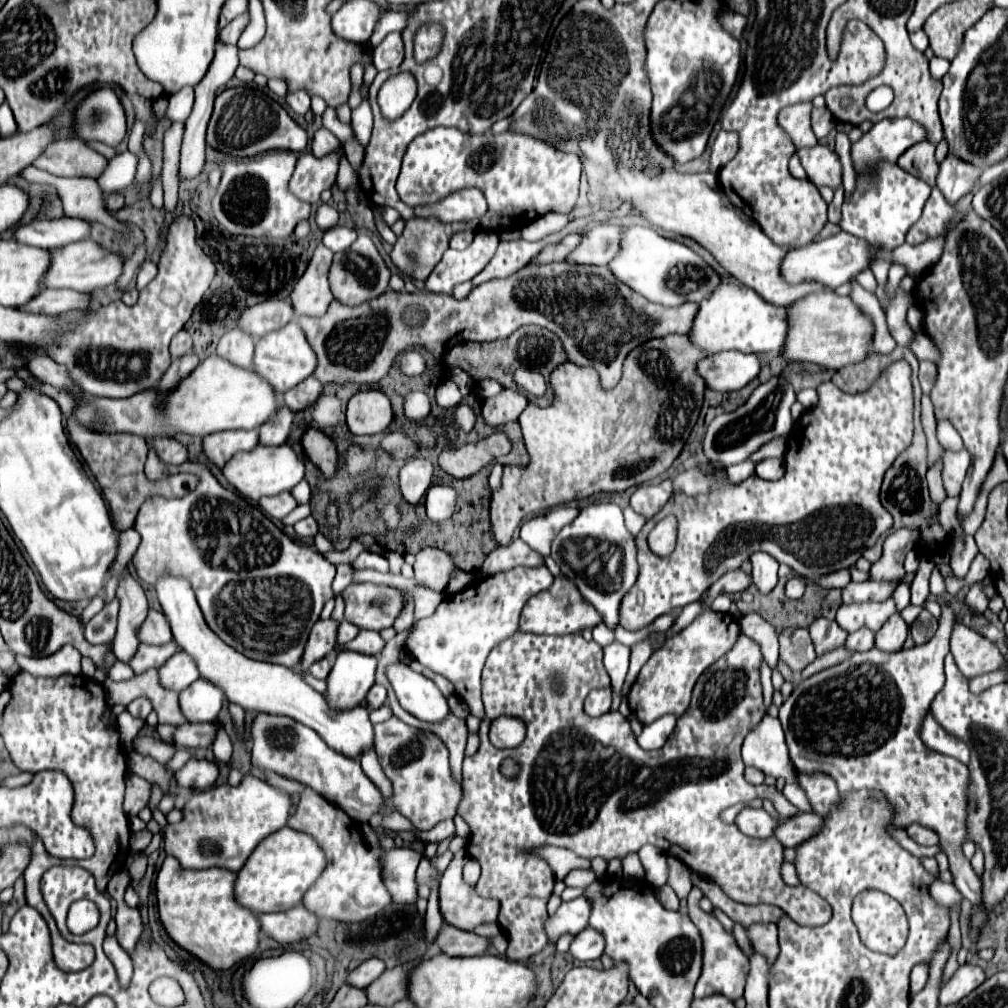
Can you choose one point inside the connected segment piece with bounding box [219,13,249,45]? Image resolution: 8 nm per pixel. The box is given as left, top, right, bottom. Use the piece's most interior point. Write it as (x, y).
(229, 35)

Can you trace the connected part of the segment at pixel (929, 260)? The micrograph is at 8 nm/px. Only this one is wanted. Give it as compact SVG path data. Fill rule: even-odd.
M931 237L923 241L921 245L899 245L892 251L893 263L901 263L907 267L907 274L911 275L916 272L927 271L943 253L945 237Z

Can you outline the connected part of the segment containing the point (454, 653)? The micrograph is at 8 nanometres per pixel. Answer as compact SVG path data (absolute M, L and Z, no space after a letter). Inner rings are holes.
M543 565L513 567L511 571L485 577L483 581L469 585L465 591L443 599L431 617L417 621L407 639L407 649L421 665L447 677L455 685L455 695L469 705L469 711L483 717L481 669L489 651L519 629L519 617L525 603L533 595L549 589L551 583L553 575Z

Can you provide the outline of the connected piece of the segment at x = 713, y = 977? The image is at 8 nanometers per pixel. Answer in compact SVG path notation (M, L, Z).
M693 887L691 893L689 893L689 917L697 925L697 929L701 931L701 937L703 937L703 973L701 973L701 977L697 981L695 997L701 999L701 997L721 993L721 995L725 995L729 999L737 999L737 997L743 995L745 979L747 979L747 973L749 973L749 961L747 961L745 953L737 947L735 939L721 927L721 923L713 915L703 913L697 907L697 901L701 897L703 897L703 891L699 887Z

